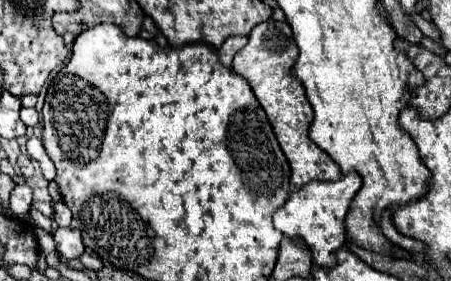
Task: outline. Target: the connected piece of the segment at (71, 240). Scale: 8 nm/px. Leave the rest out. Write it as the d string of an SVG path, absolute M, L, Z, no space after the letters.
M57 227L53 233L53 241L57 253L65 259L77 259L85 251L85 245L81 241L81 231L71 227Z

